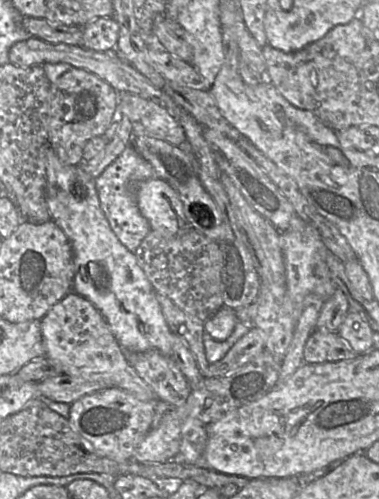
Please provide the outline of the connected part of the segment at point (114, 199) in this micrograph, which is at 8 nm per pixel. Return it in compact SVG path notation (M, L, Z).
M128 146L95 179L101 209L116 237L132 253L136 252L141 242L151 232L149 222L139 210L135 195L135 185L153 178L157 178L157 175L152 165L135 148Z

